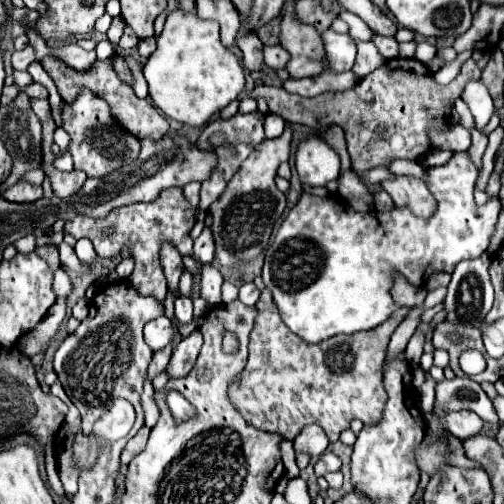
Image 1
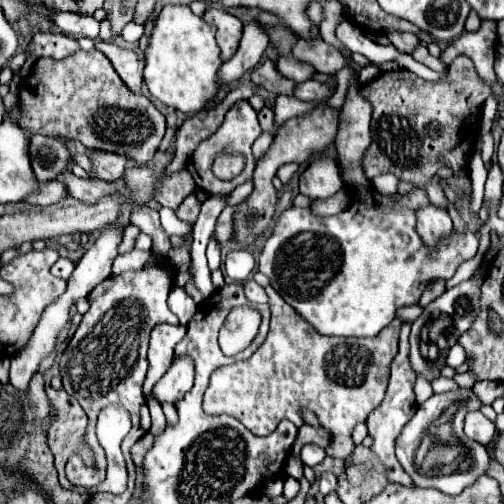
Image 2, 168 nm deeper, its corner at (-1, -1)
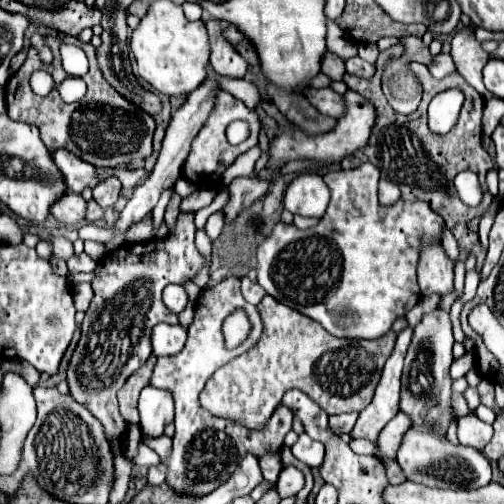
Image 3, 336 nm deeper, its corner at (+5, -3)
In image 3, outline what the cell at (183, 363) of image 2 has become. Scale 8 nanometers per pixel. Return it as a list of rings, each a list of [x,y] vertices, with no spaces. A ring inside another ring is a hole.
[[[145,387],[139,397],[139,427],[143,439],[161,437],[165,425],[173,423],[173,397],[165,389]]]

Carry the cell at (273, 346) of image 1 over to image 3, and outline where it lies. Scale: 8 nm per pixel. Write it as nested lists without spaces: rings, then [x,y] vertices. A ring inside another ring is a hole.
[[[265,295],[263,301],[257,305],[263,321],[263,333],[261,339],[253,349],[243,353],[241,357],[235,357],[233,361],[225,363],[219,367],[213,377],[207,381],[203,393],[201,393],[201,407],[211,411],[213,415],[219,417],[231,417],[235,421],[241,421],[249,429],[261,429],[281,403],[281,397],[289,389],[301,389],[307,393],[327,415],[341,415],[349,411],[363,411],[369,401],[373,399],[373,391],[377,387],[377,381],[381,377],[383,365],[387,357],[391,355],[395,347],[395,333],[389,331],[387,335],[373,339],[373,341],[363,341],[363,339],[339,339],[329,335],[317,321],[293,311],[287,305],[281,305],[275,301],[271,295]]]

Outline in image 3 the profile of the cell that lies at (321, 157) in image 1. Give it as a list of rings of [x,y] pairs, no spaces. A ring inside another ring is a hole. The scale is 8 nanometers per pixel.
[[[317,173],[297,175],[283,197],[283,207],[293,215],[303,217],[323,217],[329,205],[329,187]]]

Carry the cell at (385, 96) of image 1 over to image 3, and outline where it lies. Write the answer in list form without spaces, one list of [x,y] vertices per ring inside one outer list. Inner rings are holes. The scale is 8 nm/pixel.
[[[393,45],[393,47],[385,49],[385,51],[381,51],[379,59],[375,63],[377,65],[377,73],[369,81],[363,79],[363,77],[345,73],[343,81],[347,85],[351,85],[353,91],[361,93],[363,97],[367,97],[375,105],[377,121],[375,121],[375,127],[373,127],[373,133],[369,137],[367,147],[359,149],[357,153],[353,153],[349,157],[345,157],[341,161],[341,167],[343,169],[353,169],[353,167],[359,167],[363,163],[373,163],[381,171],[383,179],[389,179],[389,181],[399,185],[403,201],[427,201],[429,207],[445,219],[445,225],[449,227],[449,231],[457,239],[459,251],[467,251],[469,255],[477,257],[475,269],[481,271],[481,265],[485,261],[485,249],[483,249],[483,245],[479,241],[479,235],[475,231],[471,231],[467,227],[467,223],[471,219],[475,219],[475,217],[481,217],[491,203],[481,203],[475,209],[467,207],[457,197],[457,193],[453,191],[453,177],[457,173],[461,173],[461,171],[475,171],[479,175],[481,183],[485,183],[485,173],[495,167],[493,159],[489,157],[489,153],[481,145],[481,113],[483,113],[483,107],[485,107],[485,99],[471,85],[467,85],[459,73],[437,81],[429,73],[429,69],[425,65],[411,63],[411,69],[419,77],[419,81],[423,85],[423,91],[425,91],[423,93],[423,101],[421,101],[419,109],[415,113],[411,113],[411,115],[395,113],[391,109],[391,105],[387,103],[383,91],[381,91],[381,71],[383,71],[383,65],[387,63],[389,57],[399,57],[401,53],[403,53],[401,45]],[[451,87],[457,87],[457,89],[461,89],[465,93],[465,103],[463,103],[461,117],[459,117],[457,125],[447,135],[439,137],[439,135],[431,133],[429,127],[427,127],[427,105],[437,93],[441,93],[445,89],[451,89]]]

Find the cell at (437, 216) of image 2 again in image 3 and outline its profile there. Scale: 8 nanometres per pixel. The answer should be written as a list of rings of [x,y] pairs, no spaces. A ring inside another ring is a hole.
[[[441,243],[423,247],[417,275],[421,297],[427,297],[429,293],[443,297],[453,291],[453,263],[445,255]]]

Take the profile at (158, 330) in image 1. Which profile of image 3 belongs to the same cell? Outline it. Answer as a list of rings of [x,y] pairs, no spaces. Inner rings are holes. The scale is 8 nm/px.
[[[159,323],[153,327],[153,353],[157,357],[175,355],[183,349],[187,341],[187,331],[181,325],[167,325]]]

